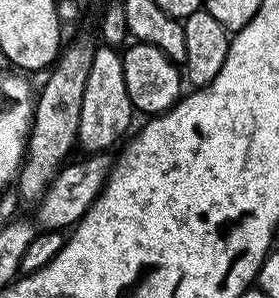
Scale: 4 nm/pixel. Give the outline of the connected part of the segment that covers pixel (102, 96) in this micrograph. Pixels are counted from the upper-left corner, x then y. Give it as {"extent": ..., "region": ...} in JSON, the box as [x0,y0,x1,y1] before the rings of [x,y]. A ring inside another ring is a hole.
{"extent":[78,47,131,154],"region":[[[115,47],[96,48],[93,67],[89,67],[89,83],[85,83],[85,103],[81,103],[81,127],[78,148],[84,154],[107,153],[120,144],[119,136],[131,125],[131,100],[125,91],[123,55]],[[116,144],[116,145],[115,145]],[[115,145],[115,146],[114,146]]]}

